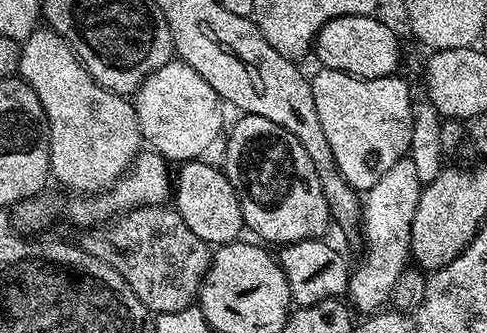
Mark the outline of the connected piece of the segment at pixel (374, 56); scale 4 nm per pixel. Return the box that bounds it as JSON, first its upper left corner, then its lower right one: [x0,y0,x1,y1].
[313,16,402,78]

